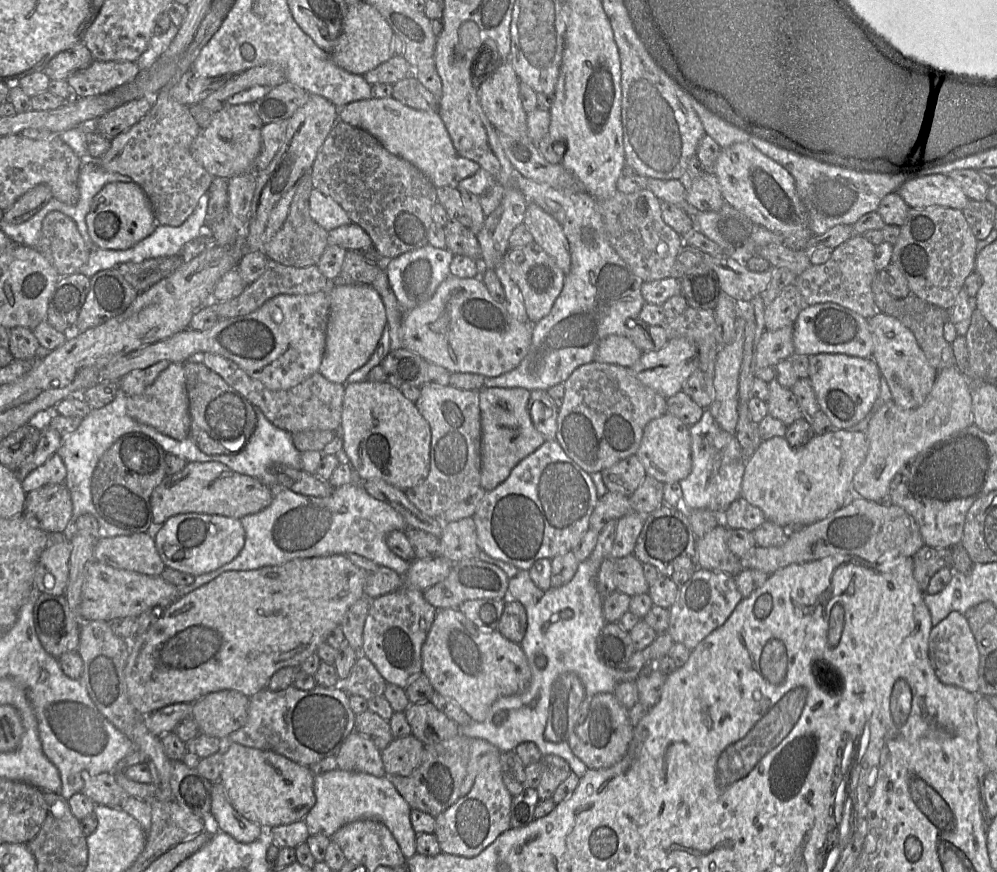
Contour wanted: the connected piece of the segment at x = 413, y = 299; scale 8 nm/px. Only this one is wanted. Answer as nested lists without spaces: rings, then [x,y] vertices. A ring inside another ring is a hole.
[[[426,245],[390,260],[385,260],[385,272],[389,287],[403,312],[414,309],[434,295],[439,285],[450,275],[449,266],[453,256],[454,254],[447,249]]]

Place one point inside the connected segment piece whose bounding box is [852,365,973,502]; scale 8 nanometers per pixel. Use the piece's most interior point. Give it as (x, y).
(896, 435)

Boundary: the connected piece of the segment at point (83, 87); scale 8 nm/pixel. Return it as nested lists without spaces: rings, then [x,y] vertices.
[[[94,60],[87,68],[70,75],[66,81],[74,97],[89,97],[105,94],[130,83],[139,73],[136,62]]]

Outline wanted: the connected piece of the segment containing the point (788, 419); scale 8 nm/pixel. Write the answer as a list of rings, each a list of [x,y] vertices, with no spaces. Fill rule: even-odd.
[[[776,378],[768,383],[768,388],[767,408],[770,416],[780,420],[787,427],[796,420],[804,418],[791,389],[782,387]]]

